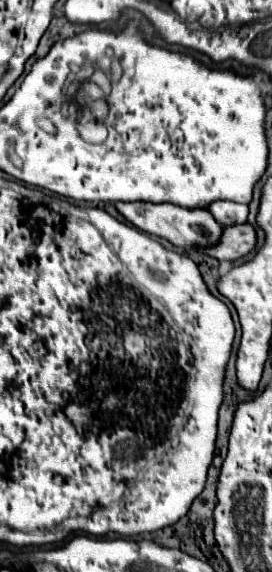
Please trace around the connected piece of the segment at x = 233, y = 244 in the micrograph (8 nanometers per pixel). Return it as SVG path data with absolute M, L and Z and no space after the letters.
M234 224L224 226L224 236L220 236L220 244L216 248L198 248L200 252L220 260L220 262L234 262L246 256L256 244L256 232L250 224Z

